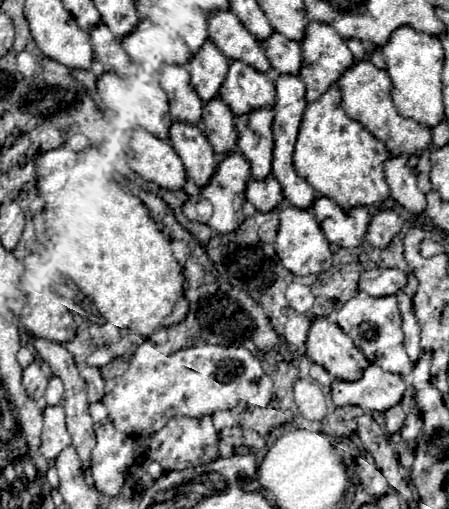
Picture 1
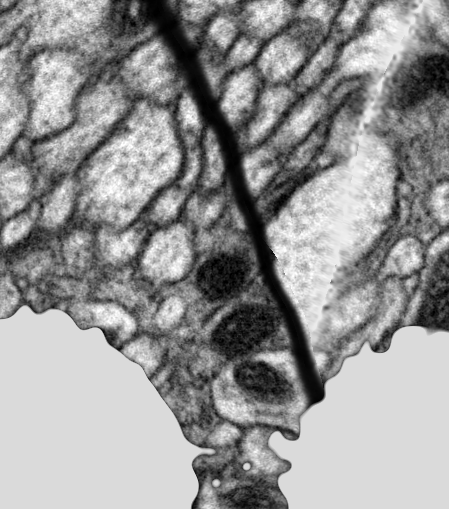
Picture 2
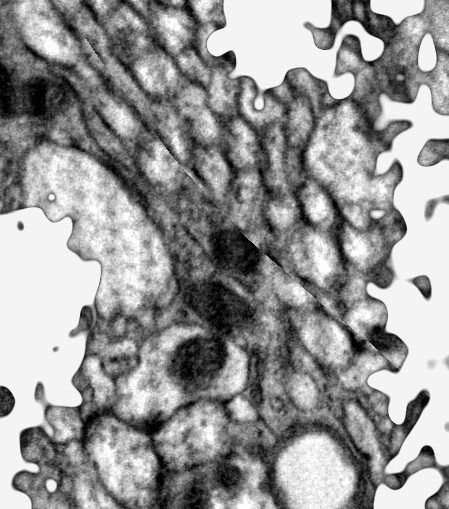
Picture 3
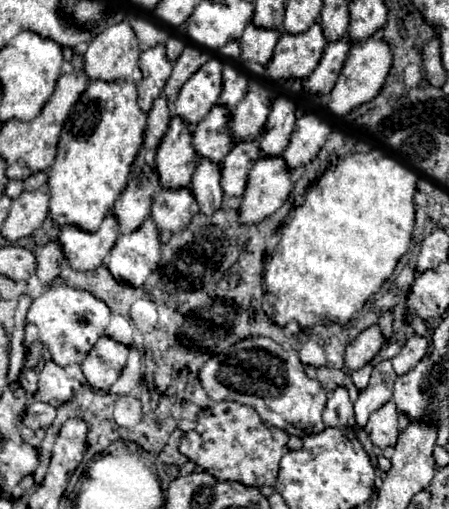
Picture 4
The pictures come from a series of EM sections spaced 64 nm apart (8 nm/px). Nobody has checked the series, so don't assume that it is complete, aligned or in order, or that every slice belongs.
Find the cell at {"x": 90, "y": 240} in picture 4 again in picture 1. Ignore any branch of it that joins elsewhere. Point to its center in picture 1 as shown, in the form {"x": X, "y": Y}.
{"x": 345, "y": 229}

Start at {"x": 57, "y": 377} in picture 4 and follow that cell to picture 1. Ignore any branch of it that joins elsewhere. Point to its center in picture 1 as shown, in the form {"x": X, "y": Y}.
{"x": 377, "y": 390}

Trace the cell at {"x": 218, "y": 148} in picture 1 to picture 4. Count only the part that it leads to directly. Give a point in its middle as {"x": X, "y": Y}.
{"x": 212, "y": 138}

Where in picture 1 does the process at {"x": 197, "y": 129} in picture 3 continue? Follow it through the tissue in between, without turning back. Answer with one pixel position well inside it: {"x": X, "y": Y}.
{"x": 185, "y": 108}

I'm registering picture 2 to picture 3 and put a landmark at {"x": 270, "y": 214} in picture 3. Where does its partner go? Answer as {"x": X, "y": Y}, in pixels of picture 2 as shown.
{"x": 211, "y": 217}

